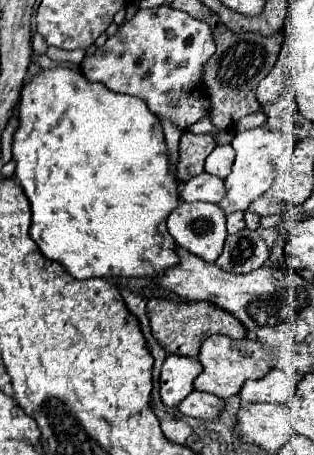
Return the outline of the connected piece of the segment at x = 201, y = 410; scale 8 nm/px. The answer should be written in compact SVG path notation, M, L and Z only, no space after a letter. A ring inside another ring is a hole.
M191 390L191 394L187 398L183 398L183 402L179 402L177 410L185 416L193 416L193 418L203 418L203 420L213 420L219 416L223 408L223 400L213 396L213 394L203 394L197 390Z

